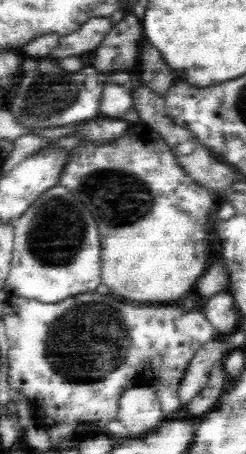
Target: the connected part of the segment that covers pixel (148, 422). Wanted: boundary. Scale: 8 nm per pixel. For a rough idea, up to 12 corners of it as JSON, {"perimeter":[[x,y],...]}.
{"perimeter":[[149,386],[119,397],[119,431],[142,438],[161,424]]}

